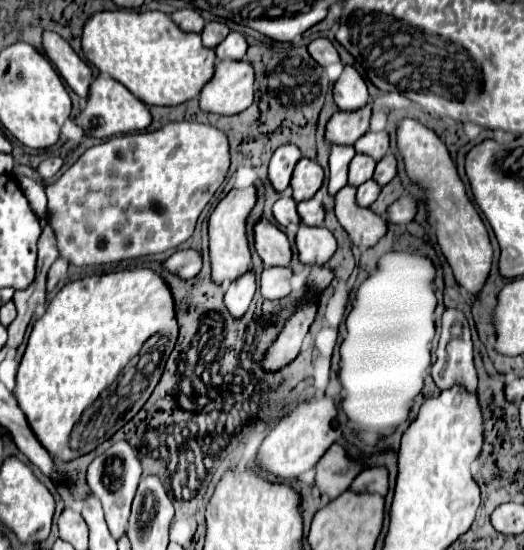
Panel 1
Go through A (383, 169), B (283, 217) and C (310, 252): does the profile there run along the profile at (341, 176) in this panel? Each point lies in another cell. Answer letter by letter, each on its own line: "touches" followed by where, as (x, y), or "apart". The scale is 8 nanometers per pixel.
A: apart
B: apart
C: apart

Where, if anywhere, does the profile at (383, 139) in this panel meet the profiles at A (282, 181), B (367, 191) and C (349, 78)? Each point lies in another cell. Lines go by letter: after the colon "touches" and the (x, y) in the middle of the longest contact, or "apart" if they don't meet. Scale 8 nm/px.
A: apart
B: apart
C: apart

